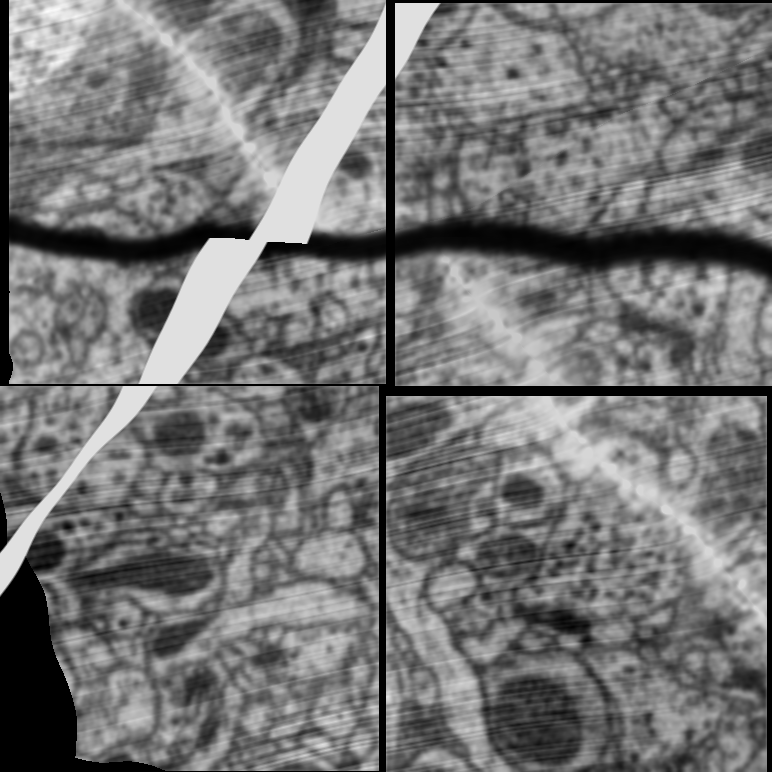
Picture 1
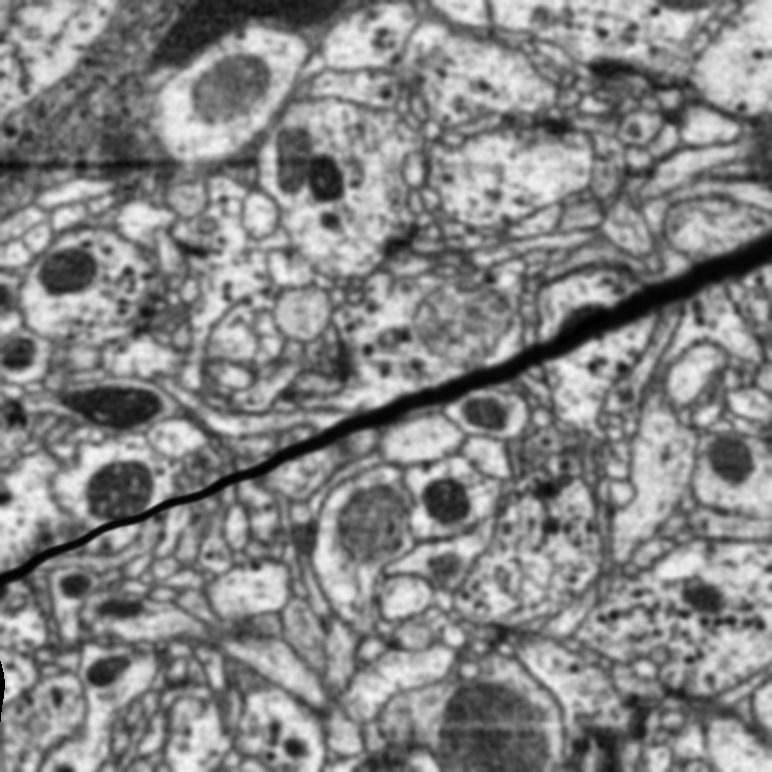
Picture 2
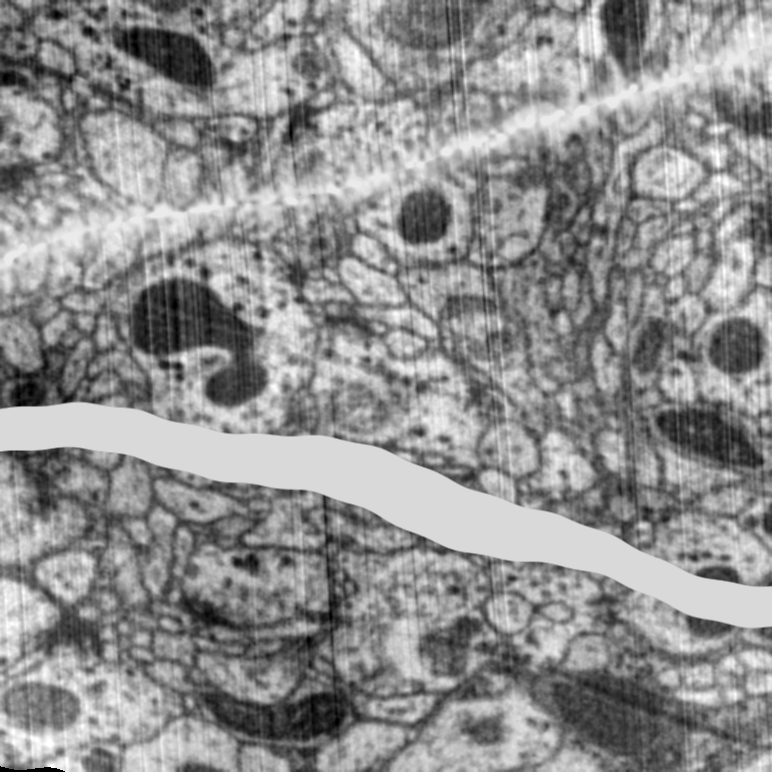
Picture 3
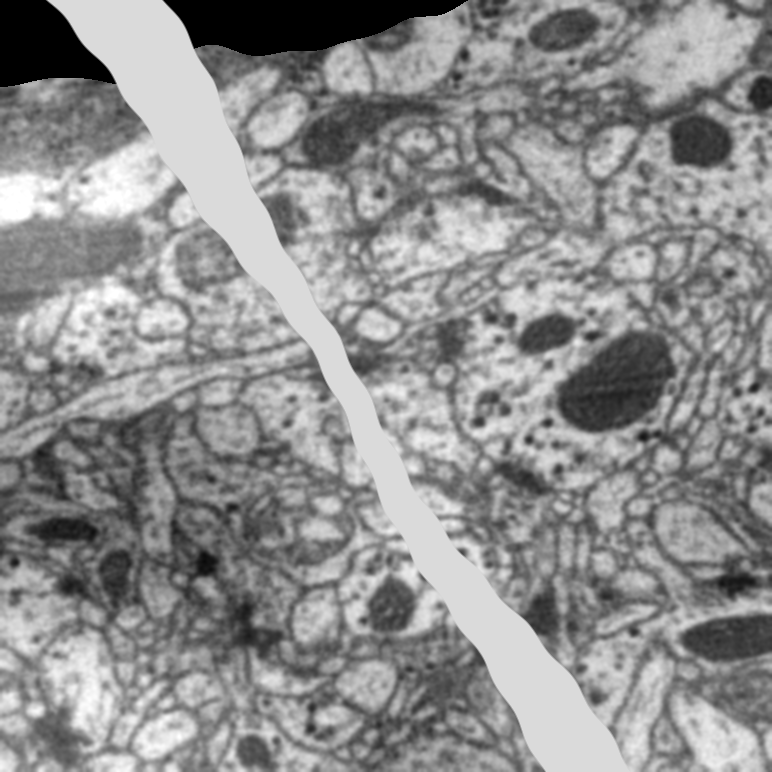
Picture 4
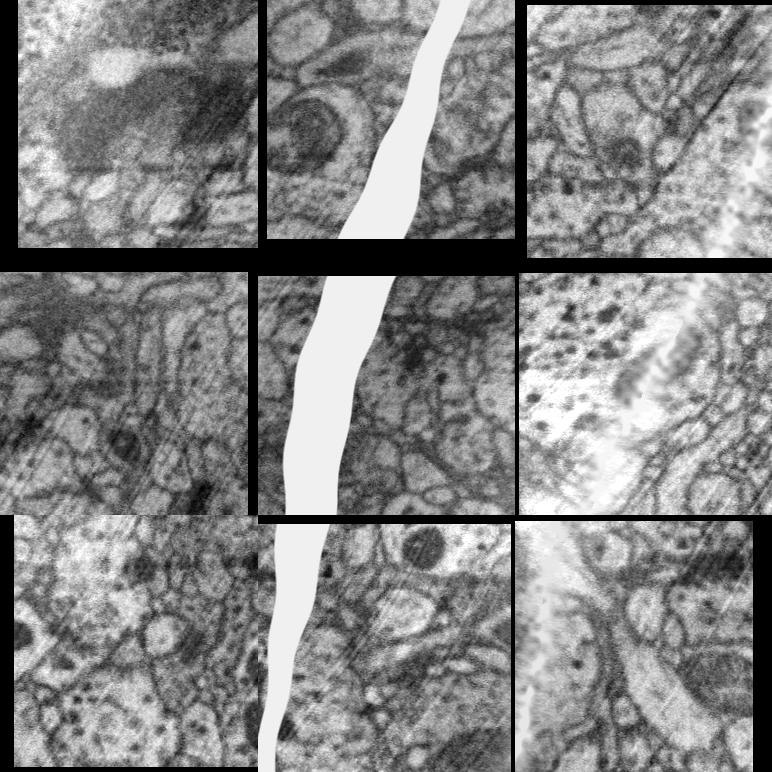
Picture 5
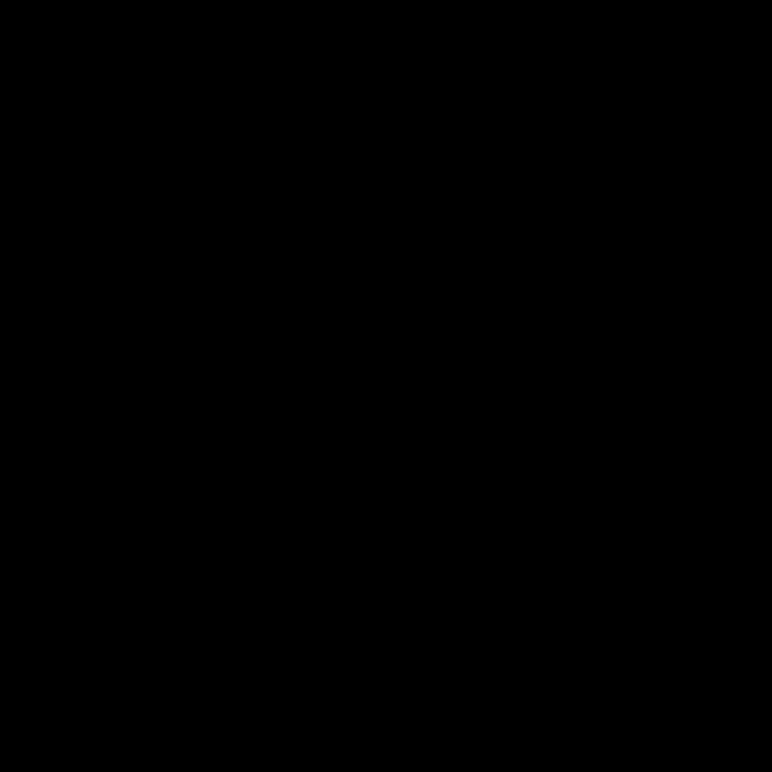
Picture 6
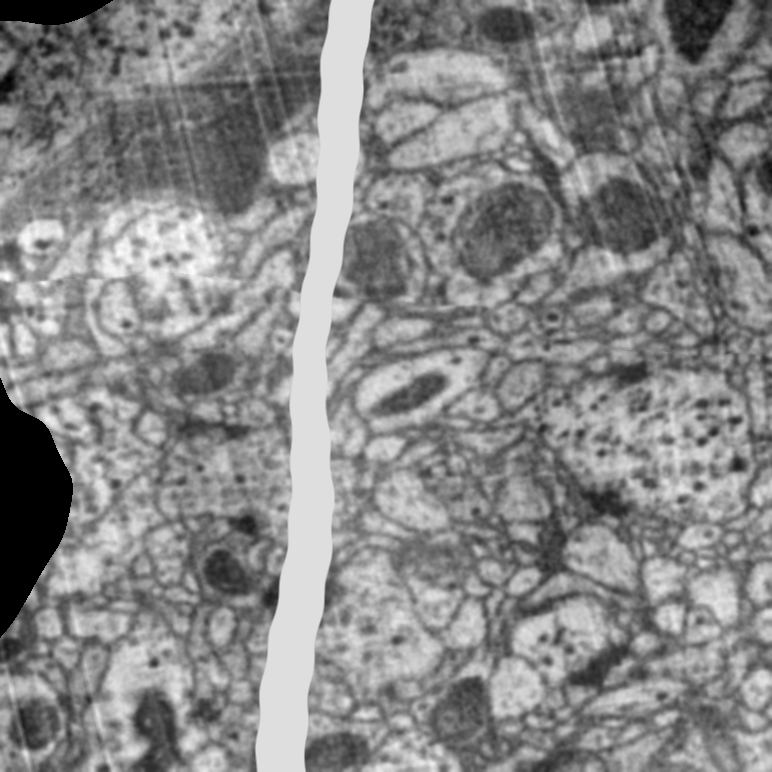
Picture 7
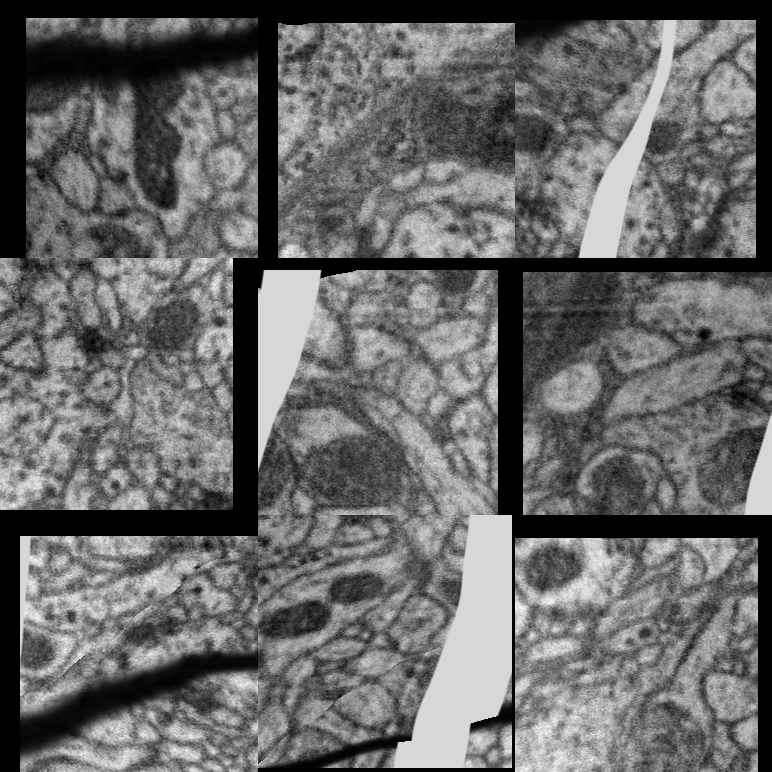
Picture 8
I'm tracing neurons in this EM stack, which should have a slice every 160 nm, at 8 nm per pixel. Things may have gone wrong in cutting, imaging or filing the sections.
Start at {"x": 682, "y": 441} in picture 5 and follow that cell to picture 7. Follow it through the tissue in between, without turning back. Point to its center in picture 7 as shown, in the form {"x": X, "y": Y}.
{"x": 695, "y": 537}

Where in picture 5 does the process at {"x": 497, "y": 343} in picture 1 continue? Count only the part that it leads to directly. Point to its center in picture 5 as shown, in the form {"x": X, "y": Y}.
{"x": 417, "y": 415}

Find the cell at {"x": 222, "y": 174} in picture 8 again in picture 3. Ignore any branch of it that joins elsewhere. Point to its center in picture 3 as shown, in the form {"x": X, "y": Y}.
{"x": 673, "y": 173}

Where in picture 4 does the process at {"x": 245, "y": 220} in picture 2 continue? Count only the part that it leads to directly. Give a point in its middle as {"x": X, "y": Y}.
{"x": 165, "y": 320}

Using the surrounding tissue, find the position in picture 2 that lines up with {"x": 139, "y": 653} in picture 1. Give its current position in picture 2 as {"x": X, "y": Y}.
{"x": 76, "y": 671}

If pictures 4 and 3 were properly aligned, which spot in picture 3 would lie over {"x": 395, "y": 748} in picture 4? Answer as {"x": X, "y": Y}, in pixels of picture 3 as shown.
{"x": 458, "y": 80}

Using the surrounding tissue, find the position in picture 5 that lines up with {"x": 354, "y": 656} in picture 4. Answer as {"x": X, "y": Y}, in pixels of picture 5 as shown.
{"x": 387, "y": 586}

